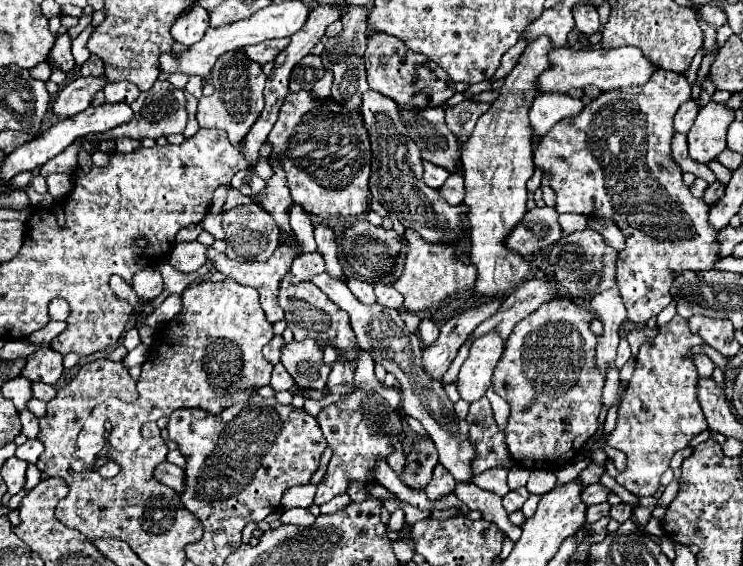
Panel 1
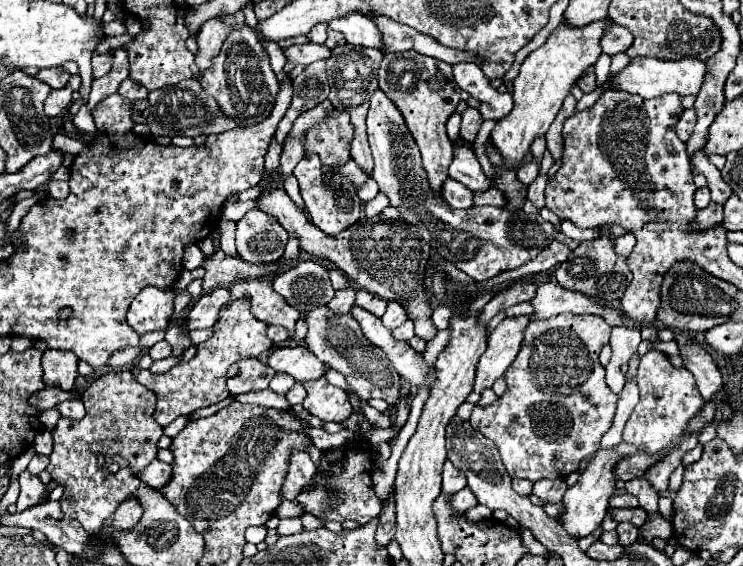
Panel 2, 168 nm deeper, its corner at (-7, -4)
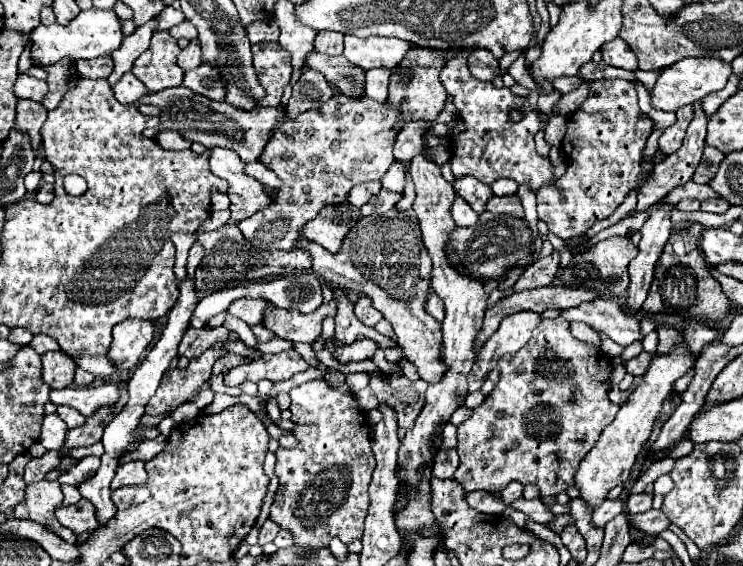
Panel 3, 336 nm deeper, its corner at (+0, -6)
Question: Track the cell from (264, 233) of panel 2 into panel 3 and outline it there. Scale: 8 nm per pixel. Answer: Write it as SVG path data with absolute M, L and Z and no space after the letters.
M340 94L316 110L300 112L274 132L260 158L260 162L286 180L286 196L278 194L270 208L242 220L238 228L250 244L274 250L294 248L302 226L312 220L322 206L344 202L352 186L380 180L386 174L394 162L392 146L400 130L398 110L388 102L378 104L366 96L350 100Z

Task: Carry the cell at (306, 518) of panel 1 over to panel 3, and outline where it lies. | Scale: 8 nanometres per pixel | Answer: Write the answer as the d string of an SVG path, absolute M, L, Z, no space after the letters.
M266 520L264 522L264 526L260 528L260 538L258 538L258 542L260 544L266 544L266 542L274 542L274 538L276 538L276 534L280 532L280 528L274 524L274 520Z

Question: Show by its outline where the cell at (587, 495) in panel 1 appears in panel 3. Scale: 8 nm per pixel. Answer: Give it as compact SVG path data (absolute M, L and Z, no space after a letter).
M632 494L626 498L626 508L630 514L636 514L636 512L646 512L652 508L652 494Z

